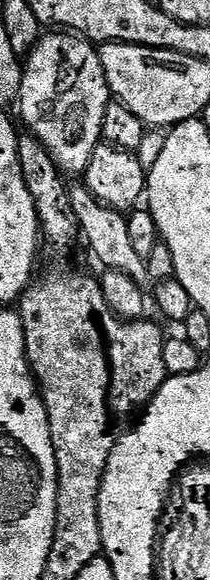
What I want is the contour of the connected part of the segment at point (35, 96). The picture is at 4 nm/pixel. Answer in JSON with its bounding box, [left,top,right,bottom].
[17,32,113,175]

